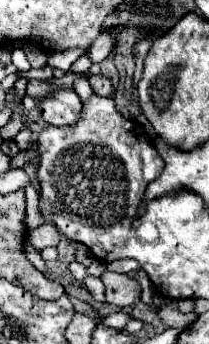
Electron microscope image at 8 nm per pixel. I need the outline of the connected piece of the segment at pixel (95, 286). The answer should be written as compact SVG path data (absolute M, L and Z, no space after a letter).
M86 277L84 283L86 283L88 291L94 293L96 301L104 301L104 283L102 283L100 277Z

